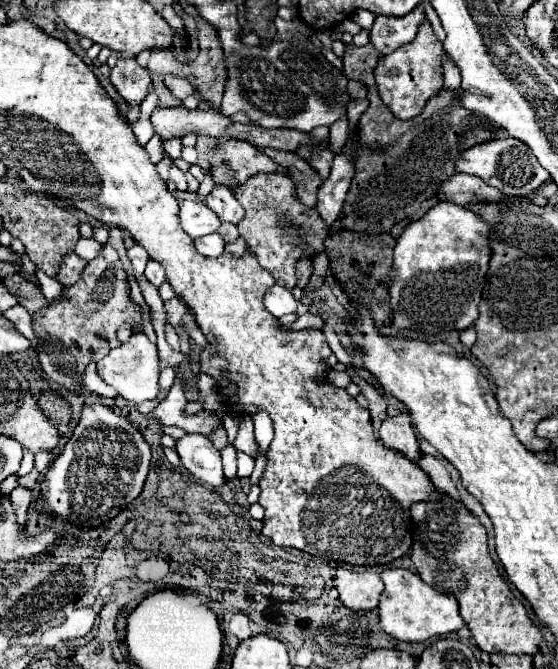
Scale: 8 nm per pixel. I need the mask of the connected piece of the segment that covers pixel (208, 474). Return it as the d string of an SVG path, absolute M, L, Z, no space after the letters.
M186 434L182 440L176 442L176 452L182 460L182 466L198 480L216 488L226 482L220 452L212 446L208 436Z

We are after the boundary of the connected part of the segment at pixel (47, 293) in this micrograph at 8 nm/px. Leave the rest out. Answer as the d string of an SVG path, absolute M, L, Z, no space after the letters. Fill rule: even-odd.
M36 270L36 276L38 276L38 280L40 280L40 290L42 290L46 302L54 302L54 300L58 302L58 298L66 296L66 286L60 286L58 280L46 276L46 274L40 272L40 270Z

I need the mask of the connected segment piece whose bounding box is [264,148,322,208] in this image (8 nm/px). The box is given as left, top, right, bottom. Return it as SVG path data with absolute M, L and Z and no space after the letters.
M264 148L264 152L288 170L290 178L294 180L294 184L298 188L300 202L310 208L312 206L316 208L316 194L318 194L318 188L322 186L320 174L308 162L304 162L300 156L296 156L292 152L274 150L274 148Z

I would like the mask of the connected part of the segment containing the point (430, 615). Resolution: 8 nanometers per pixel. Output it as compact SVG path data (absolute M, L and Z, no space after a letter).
M386 568L380 572L384 582L384 592L378 604L380 628L396 640L404 642L422 642L432 636L456 632L464 626L464 620L458 612L458 600L436 592L430 584L422 582L422 578L404 568Z

